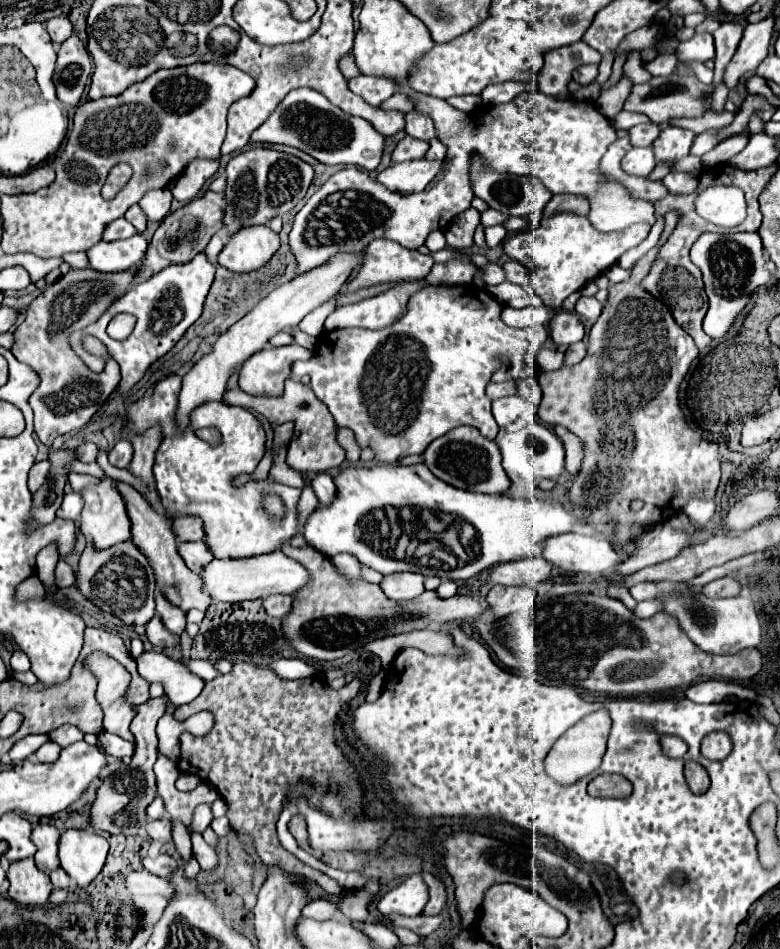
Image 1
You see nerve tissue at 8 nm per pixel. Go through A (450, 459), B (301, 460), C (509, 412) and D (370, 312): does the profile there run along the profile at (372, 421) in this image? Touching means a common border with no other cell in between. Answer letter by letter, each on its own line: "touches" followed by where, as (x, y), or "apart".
A: touches (456, 427)
B: touches (324, 404)
C: touches (493, 414)
D: touches (384, 327)

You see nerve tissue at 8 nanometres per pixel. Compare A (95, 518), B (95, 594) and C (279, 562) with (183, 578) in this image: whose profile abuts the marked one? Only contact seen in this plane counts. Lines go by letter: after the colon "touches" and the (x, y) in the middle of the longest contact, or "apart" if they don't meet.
A: touches (126, 508)
B: touches (147, 559)
C: touches (206, 588)

